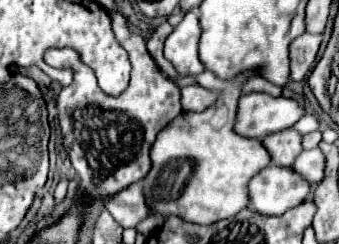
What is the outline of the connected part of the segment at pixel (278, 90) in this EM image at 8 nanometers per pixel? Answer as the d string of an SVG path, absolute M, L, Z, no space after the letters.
M250 77L248 81L244 81L244 85L240 89L240 95L246 95L250 91L266 91L270 95L282 95L282 87L276 87L274 83L266 81L264 77Z

